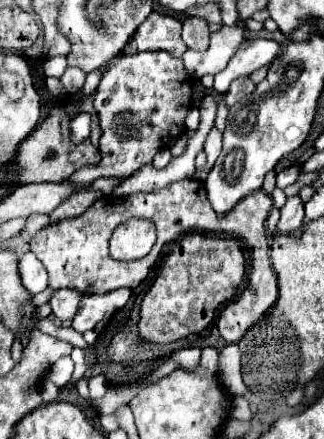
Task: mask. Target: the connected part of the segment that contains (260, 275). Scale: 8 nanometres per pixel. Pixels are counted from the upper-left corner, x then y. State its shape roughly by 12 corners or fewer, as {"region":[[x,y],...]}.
{"region":[[252,254],[248,286],[218,318],[220,336],[238,342],[276,302],[270,256]]}

